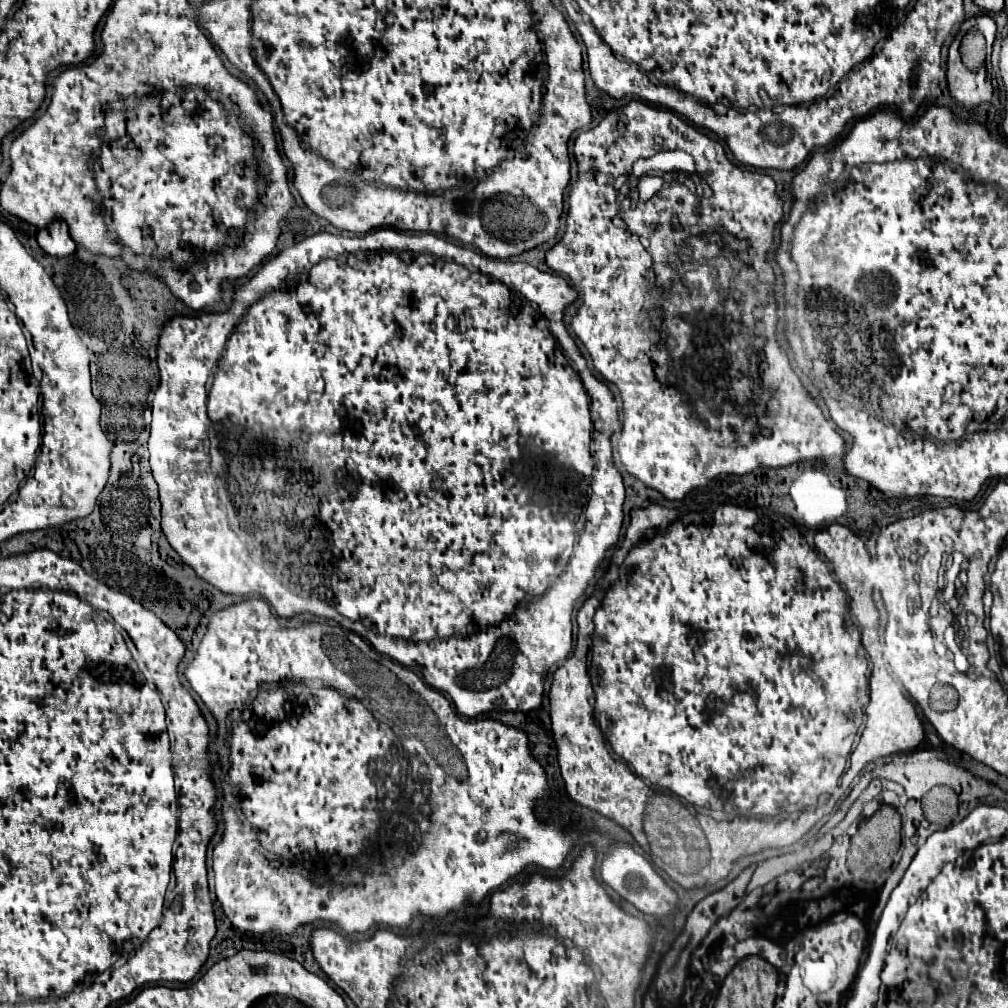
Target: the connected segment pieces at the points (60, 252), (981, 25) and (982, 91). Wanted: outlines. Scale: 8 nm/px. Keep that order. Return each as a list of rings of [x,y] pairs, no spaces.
[[[55,220],[47,228],[39,228],[37,230],[37,242],[47,254],[59,256],[59,258],[73,254],[75,246],[77,246],[73,242],[73,238],[69,236],[69,228],[63,220]]]
[[[981,14],[981,16],[977,16],[977,18],[971,18],[971,24],[977,26],[977,28],[985,34],[985,38],[987,38],[987,48],[991,48],[991,46],[993,46],[993,40],[995,40],[995,36],[997,36],[995,20],[993,20],[989,14]]]
[[[953,40],[949,46],[949,58],[947,58],[947,82],[951,96],[957,98],[965,108],[975,108],[983,102],[991,100],[993,86],[987,78],[985,66],[977,70],[969,70],[959,56],[959,42]]]

